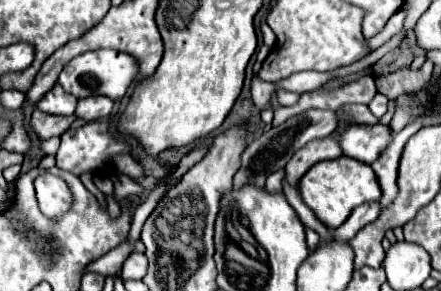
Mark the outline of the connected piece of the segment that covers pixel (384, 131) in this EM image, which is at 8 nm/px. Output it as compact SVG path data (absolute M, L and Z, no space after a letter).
M352 124L338 134L342 154L366 164L372 164L390 142L392 132L382 124Z

